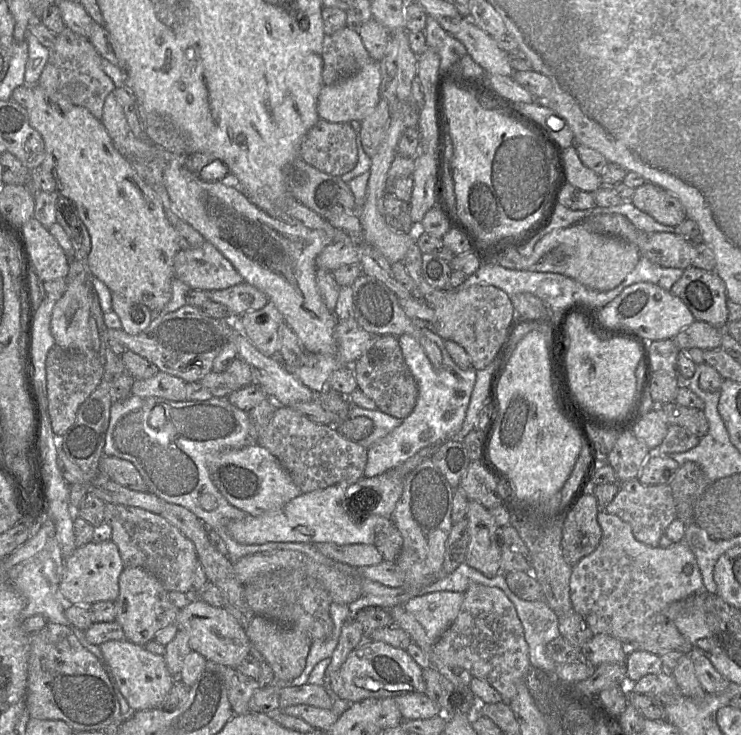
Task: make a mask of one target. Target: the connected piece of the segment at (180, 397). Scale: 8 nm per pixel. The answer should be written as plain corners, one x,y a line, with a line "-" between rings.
159,371
148,379
134,380
131,394
142,397
160,397
171,401
186,401
186,382

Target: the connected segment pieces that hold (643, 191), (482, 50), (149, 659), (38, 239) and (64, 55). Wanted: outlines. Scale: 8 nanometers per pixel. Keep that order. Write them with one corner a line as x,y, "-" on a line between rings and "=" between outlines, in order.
645,182
635,189
632,203
639,210
666,226
677,227
687,219
681,202
668,191
651,183
=
463,18
452,35
466,47
467,53
484,69
486,74
512,77
514,70
509,63
508,53
470,18
=
126,639
109,640
99,647
132,712
161,707
175,679
166,666
164,655
153,654
=
35,217
21,227
31,255
32,270
43,282
66,279
69,257
50,231
=
65,27
56,36
54,45
48,49
49,58
38,81
39,86
62,95
76,106
86,108
101,120
105,99
114,91
115,85
102,69
102,57
93,44
88,38

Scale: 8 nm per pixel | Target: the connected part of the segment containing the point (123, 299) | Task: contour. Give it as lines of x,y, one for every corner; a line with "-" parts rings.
112,292
112,310
120,318
121,329
130,335
145,330
155,316
146,305
116,292

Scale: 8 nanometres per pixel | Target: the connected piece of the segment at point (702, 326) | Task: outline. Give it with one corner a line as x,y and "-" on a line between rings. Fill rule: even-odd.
696,320
680,331
673,340
680,350
688,350
690,348
710,350
721,346
723,329

